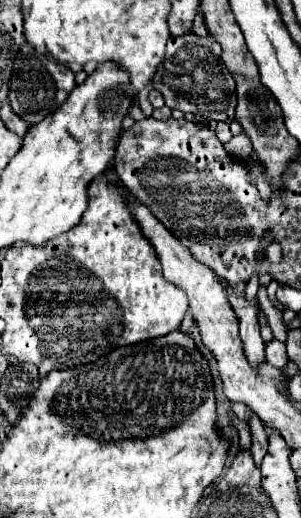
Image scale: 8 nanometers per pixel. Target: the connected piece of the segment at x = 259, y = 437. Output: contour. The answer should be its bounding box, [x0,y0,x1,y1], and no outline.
[249,414,269,466]

